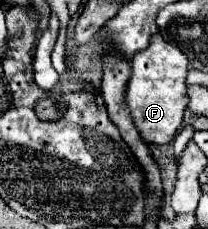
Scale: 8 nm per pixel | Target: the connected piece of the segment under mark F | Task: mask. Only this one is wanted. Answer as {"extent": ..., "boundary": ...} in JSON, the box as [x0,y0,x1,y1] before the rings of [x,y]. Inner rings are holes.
{"extent":[125,34,189,144],"boundary":[[[155,34],[147,46],[131,60],[131,78],[125,88],[125,106],[131,112],[133,124],[147,144],[169,144],[181,126],[187,106],[185,76],[189,70],[187,56],[177,46],[165,42],[161,34]]]}

